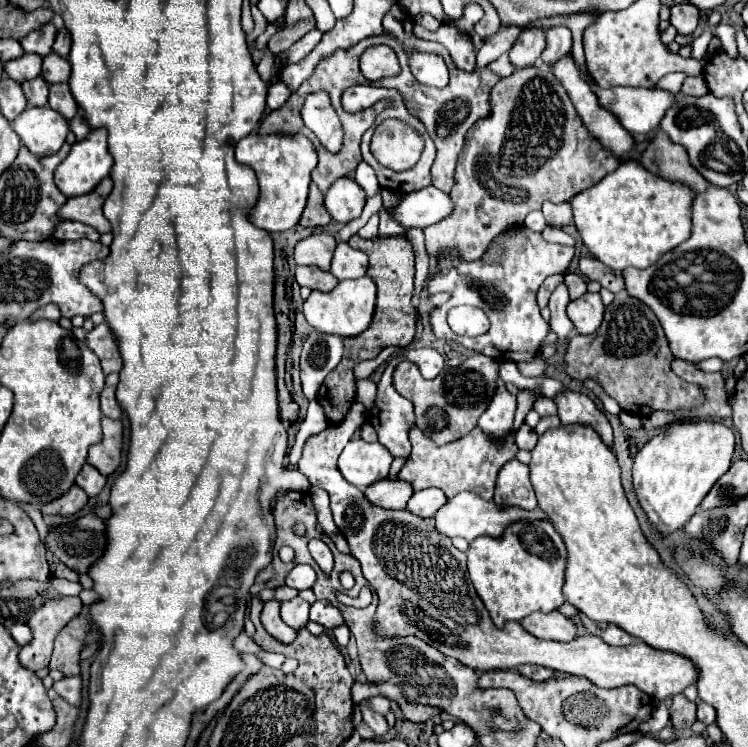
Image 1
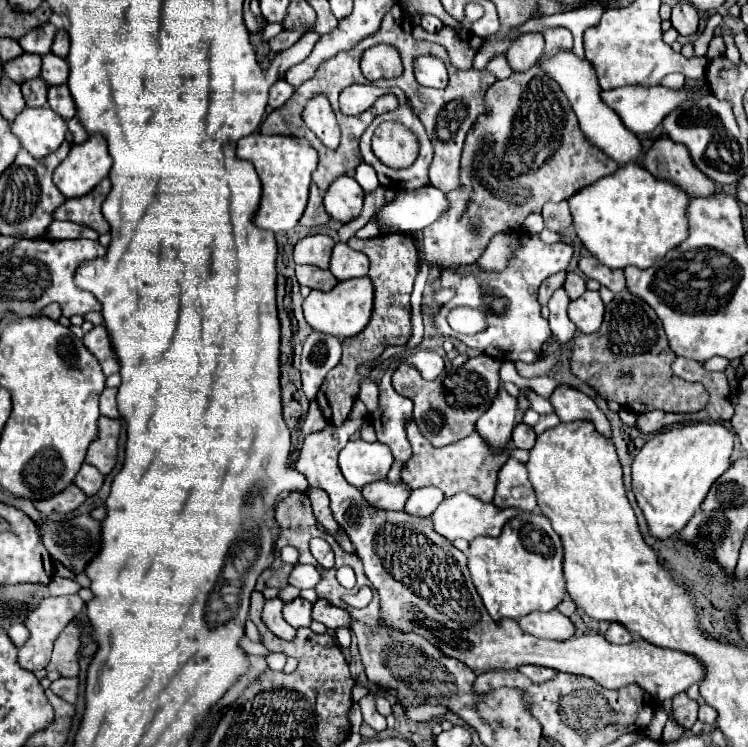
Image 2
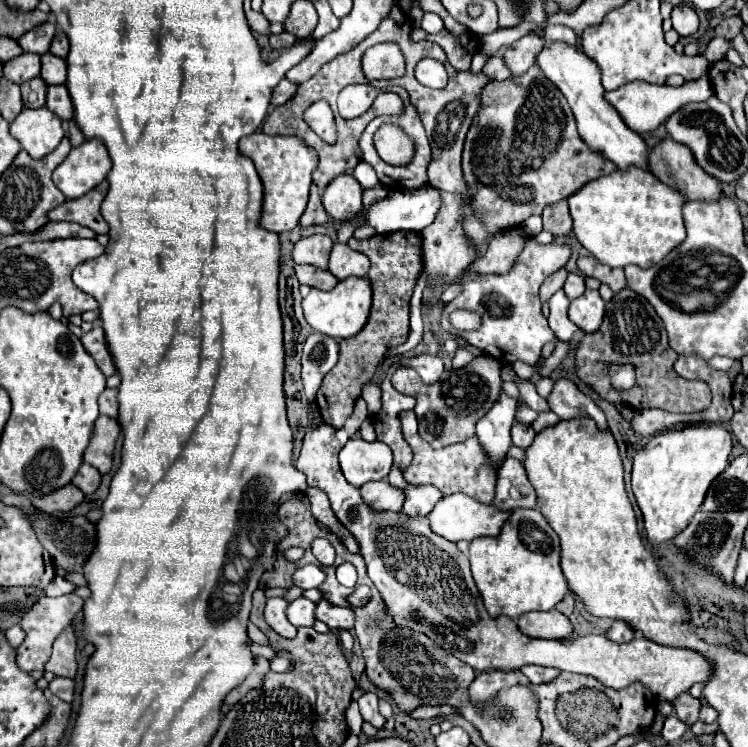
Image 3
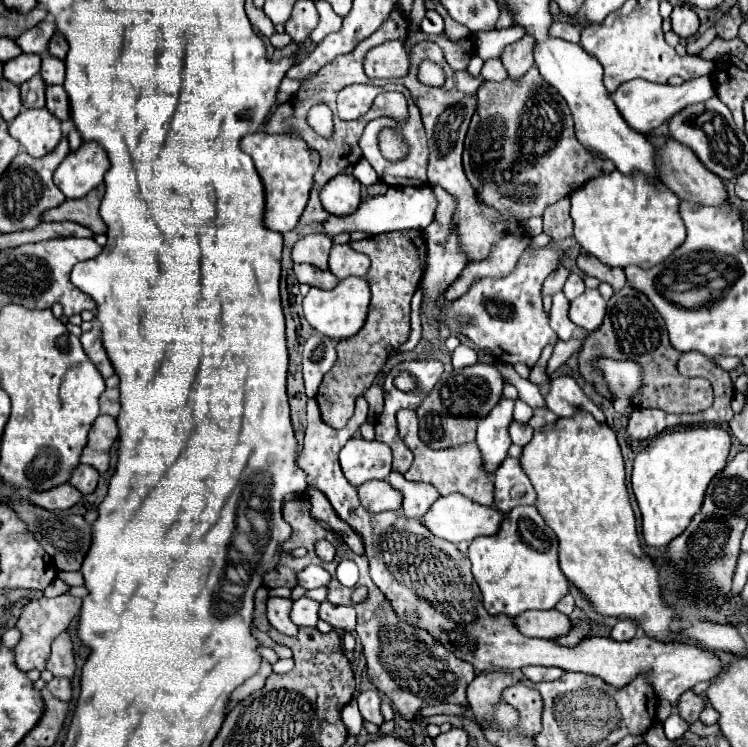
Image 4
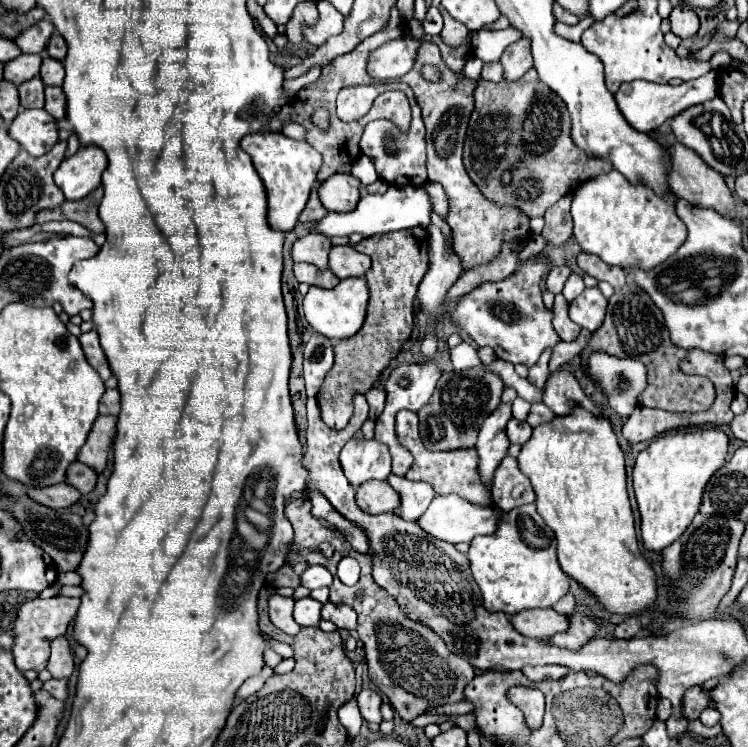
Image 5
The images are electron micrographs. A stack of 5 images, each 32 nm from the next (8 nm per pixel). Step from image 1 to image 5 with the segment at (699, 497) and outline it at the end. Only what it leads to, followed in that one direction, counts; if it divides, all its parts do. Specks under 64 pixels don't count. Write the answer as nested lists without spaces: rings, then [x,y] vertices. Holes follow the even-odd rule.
[[[702,428],[694,432],[667,432],[638,454],[632,480],[642,520],[642,544],[646,550],[660,552],[684,534],[698,514],[704,486],[724,464],[726,452],[728,436],[720,428]]]

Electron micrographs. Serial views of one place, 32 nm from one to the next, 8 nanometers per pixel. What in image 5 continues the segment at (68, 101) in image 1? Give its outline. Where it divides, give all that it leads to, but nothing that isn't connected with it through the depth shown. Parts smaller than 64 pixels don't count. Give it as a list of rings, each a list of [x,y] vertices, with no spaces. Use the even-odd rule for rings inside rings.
[[[58,86],[46,88],[46,104],[44,104],[44,110],[52,118],[56,118],[58,122],[64,120],[64,94],[62,94],[62,88],[58,88]]]

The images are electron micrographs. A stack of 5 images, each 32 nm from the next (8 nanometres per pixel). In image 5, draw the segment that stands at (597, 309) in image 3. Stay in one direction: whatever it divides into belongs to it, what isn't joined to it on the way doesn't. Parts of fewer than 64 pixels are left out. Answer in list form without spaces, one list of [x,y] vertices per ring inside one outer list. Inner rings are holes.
[[[598,286],[586,288],[574,302],[570,302],[570,318],[578,326],[594,332],[604,322],[606,302],[608,300],[602,296],[602,292],[600,292]]]

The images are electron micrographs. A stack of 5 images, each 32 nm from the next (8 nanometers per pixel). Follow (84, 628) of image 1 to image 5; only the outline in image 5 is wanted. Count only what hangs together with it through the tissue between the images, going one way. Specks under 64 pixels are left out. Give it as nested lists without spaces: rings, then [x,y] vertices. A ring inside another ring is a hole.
[[[60,636],[52,642],[52,654],[48,660],[48,672],[52,678],[70,678],[74,672],[74,656],[68,646],[66,636]]]

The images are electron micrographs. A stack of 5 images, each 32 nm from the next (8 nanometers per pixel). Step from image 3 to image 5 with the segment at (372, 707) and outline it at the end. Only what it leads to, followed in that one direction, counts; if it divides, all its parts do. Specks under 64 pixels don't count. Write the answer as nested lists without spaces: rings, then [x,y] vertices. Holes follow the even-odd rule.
[[[364,688],[364,690],[356,696],[356,700],[358,700],[358,708],[360,708],[362,716],[364,716],[368,722],[378,722],[378,724],[382,722],[382,716],[380,716],[380,704],[382,704],[382,700],[380,700],[380,694],[378,694],[378,692]]]

